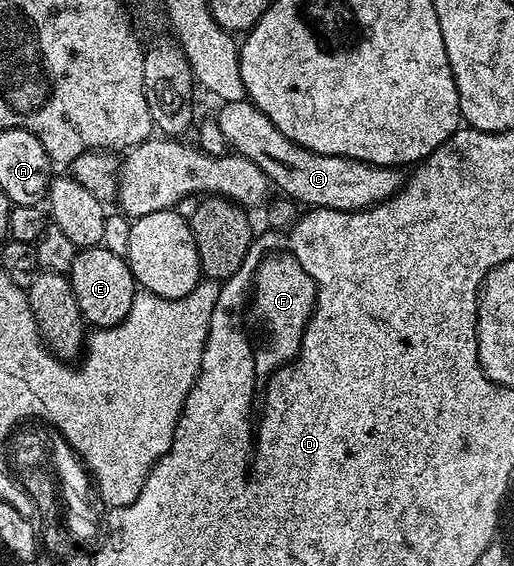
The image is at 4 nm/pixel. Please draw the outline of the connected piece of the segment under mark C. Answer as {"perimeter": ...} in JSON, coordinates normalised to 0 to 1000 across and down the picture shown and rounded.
{"perimeter":[[[486,177],[438,180],[428,187],[420,216],[438,237],[438,247],[457,270],[502,290],[518,304],[523,323],[547,345],[574,353],[586,366],[617,371],[714,371],[755,350],[765,350],[786,327],[790,314],[772,295],[730,293],[704,283],[634,276],[589,265],[572,254]]]}

